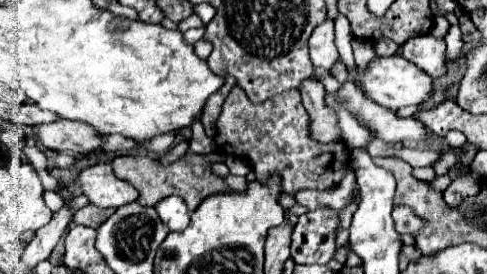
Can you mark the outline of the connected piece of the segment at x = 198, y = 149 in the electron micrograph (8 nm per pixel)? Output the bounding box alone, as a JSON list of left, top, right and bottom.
[189,118,213,154]

